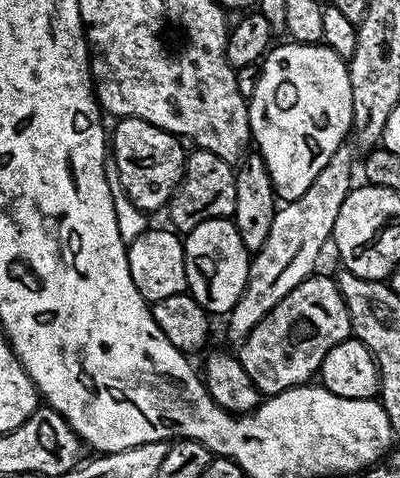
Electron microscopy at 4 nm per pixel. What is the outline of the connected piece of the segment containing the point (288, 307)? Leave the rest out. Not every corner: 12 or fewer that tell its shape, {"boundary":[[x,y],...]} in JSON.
{"boundary":[[333,277],[305,278],[241,343],[263,395],[305,386],[351,337]]}

